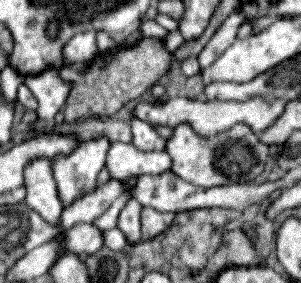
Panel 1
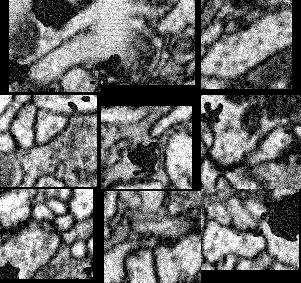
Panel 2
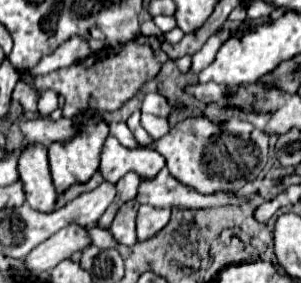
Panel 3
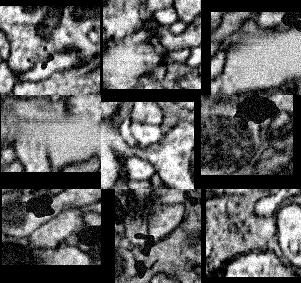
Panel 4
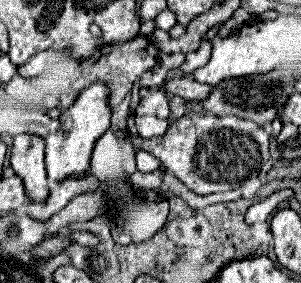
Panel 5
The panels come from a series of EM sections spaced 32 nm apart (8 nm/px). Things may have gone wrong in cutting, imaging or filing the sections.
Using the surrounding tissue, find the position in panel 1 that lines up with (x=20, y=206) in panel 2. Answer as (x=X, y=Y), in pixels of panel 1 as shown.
(x=129, y=22)

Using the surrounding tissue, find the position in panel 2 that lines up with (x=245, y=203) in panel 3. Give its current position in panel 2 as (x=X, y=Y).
(x=135, y=119)

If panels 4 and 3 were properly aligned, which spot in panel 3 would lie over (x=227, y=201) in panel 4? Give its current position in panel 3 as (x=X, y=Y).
(x=222, y=208)

